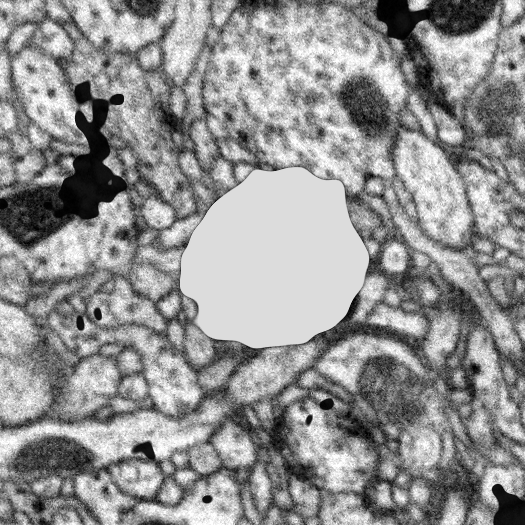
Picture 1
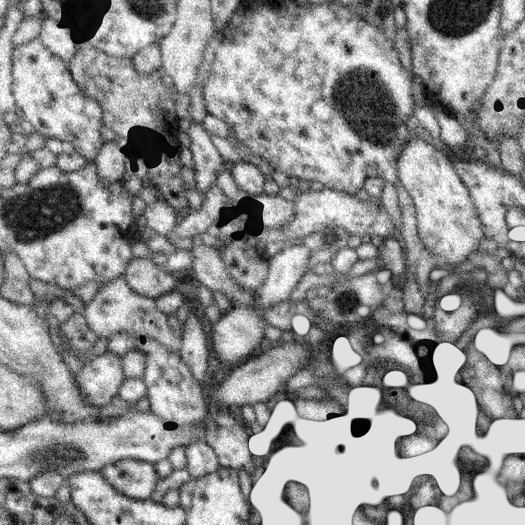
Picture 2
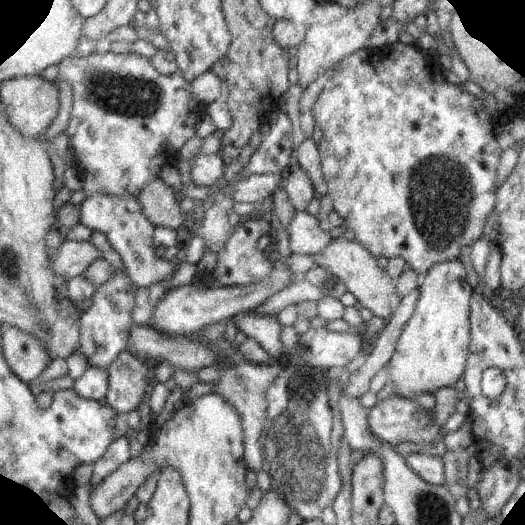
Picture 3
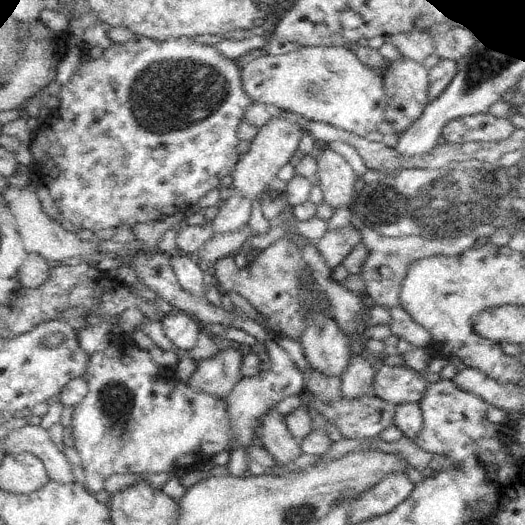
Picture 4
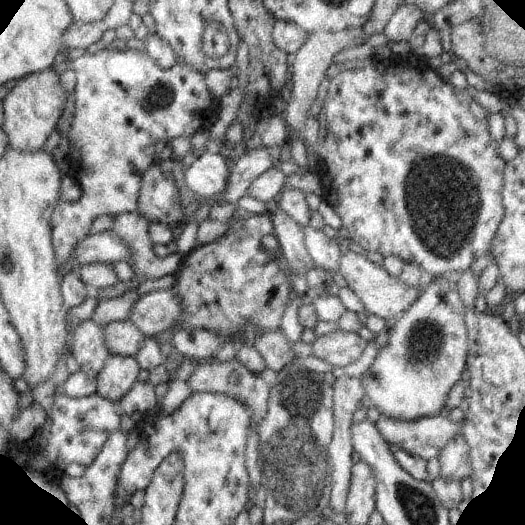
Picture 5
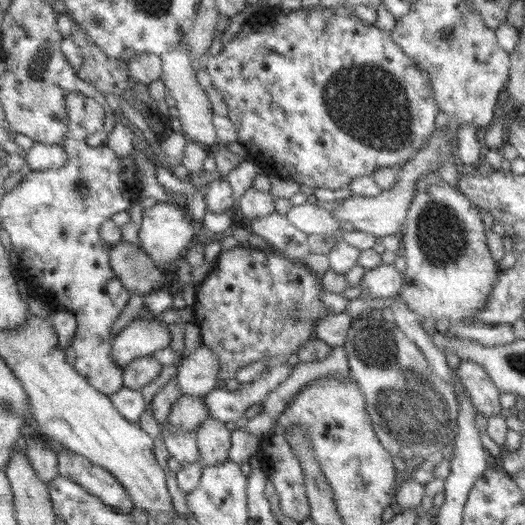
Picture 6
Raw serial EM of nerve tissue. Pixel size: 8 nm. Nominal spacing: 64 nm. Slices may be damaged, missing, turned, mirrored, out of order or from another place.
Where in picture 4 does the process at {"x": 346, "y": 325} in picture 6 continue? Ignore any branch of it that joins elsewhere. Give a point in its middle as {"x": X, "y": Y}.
{"x": 336, "y": 246}

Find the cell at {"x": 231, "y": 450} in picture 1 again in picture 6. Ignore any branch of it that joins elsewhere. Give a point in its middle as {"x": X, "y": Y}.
{"x": 215, "y": 440}

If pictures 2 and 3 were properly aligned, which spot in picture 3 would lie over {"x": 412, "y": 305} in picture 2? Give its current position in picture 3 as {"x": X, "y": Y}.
{"x": 357, "y": 386}

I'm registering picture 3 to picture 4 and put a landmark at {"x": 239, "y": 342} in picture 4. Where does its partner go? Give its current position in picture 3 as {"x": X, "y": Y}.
{"x": 187, "y": 229}

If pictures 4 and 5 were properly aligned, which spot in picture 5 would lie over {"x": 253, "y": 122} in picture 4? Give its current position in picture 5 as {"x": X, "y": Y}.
{"x": 403, "y": 275}

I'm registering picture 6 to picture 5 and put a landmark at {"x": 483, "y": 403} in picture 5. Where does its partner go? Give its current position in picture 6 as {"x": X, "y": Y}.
{"x": 523, "y": 241}

